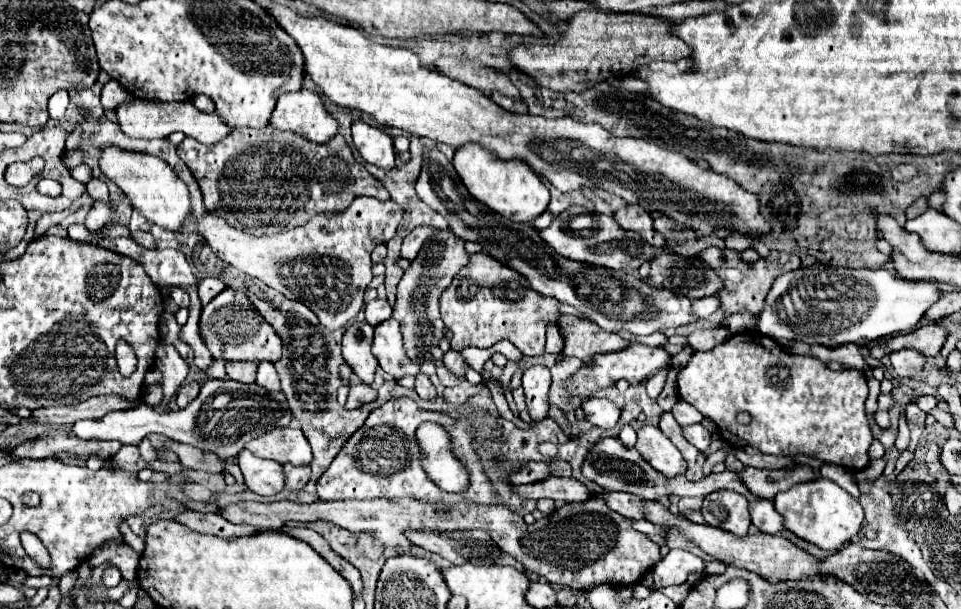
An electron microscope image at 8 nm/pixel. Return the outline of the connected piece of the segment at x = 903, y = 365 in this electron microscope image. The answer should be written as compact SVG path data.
M905 348L905 350L897 350L891 354L891 366L899 376L907 376L913 378L919 370L923 370L925 366L925 356L917 350Z

